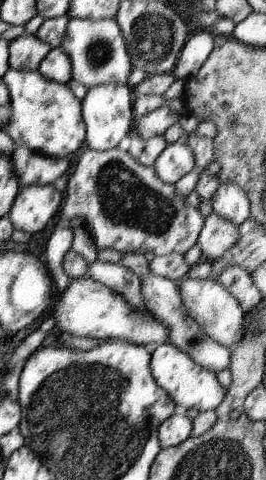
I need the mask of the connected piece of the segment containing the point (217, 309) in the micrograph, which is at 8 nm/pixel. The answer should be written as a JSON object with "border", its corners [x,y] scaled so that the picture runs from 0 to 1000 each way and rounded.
{"border":[[[782,579],[692,583],[673,594],[692,642],[707,646],[707,656],[752,677],[756,688],[778,700],[861,725],[887,721],[914,706],[921,694],[910,679],[925,675],[925,652],[887,621],[820,583]]]}

